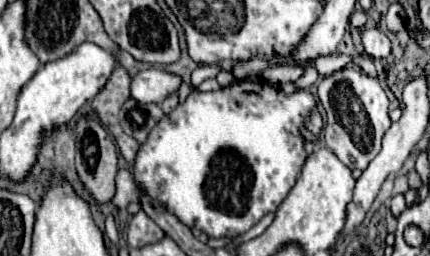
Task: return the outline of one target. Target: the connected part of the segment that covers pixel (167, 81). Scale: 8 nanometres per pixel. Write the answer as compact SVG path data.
M145 69L139 71L131 81L131 97L145 103L161 103L169 95L177 93L183 79L165 69Z

